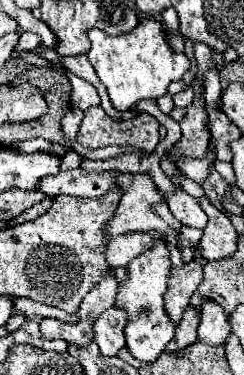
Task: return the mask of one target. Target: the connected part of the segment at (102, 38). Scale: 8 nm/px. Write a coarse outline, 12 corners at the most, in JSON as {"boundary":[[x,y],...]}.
{"boundary":[[163,25],[111,37],[87,57],[117,111],[165,95],[189,69]]}

